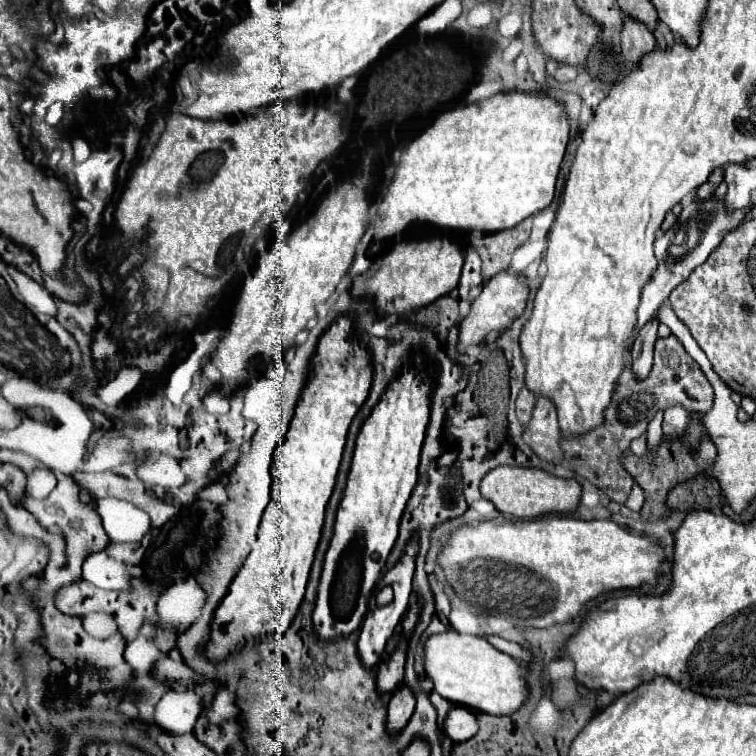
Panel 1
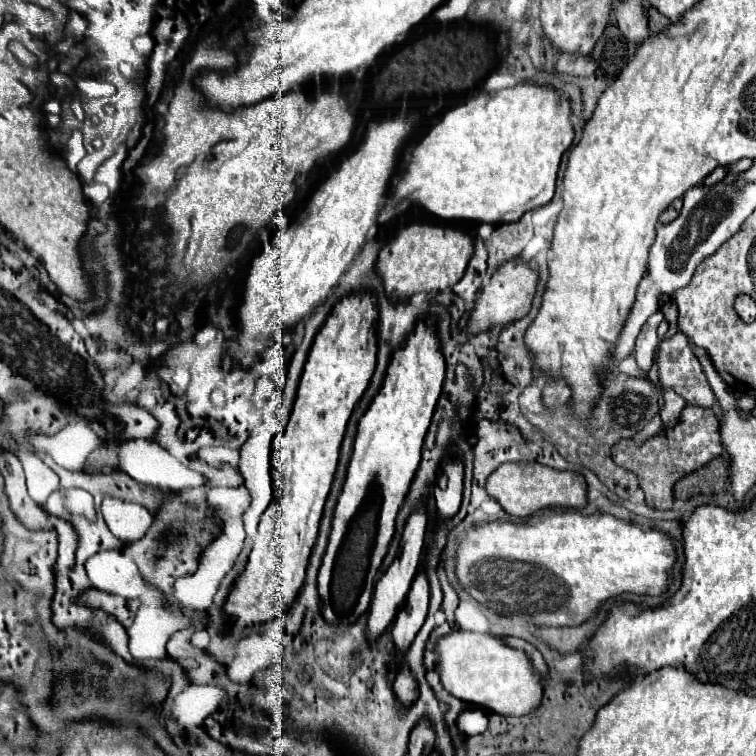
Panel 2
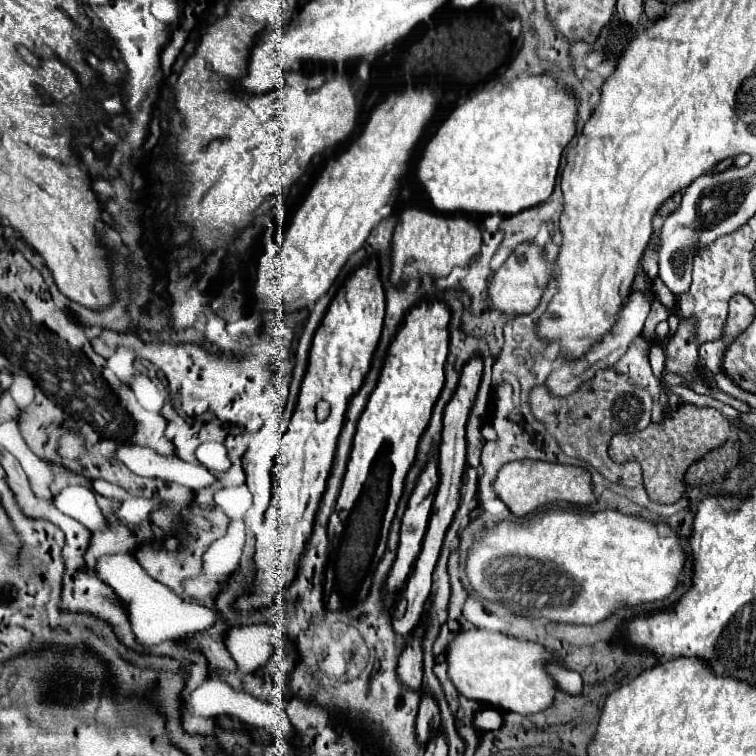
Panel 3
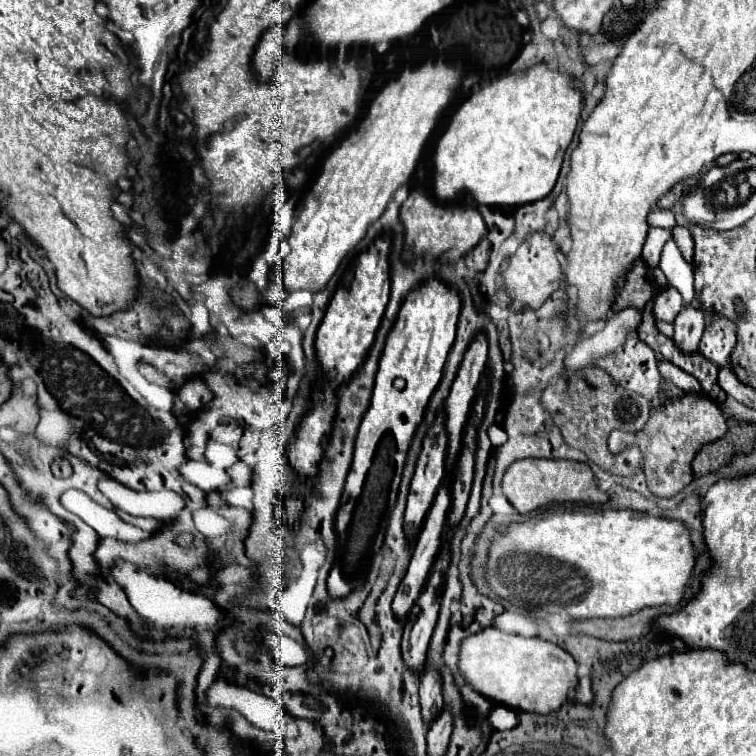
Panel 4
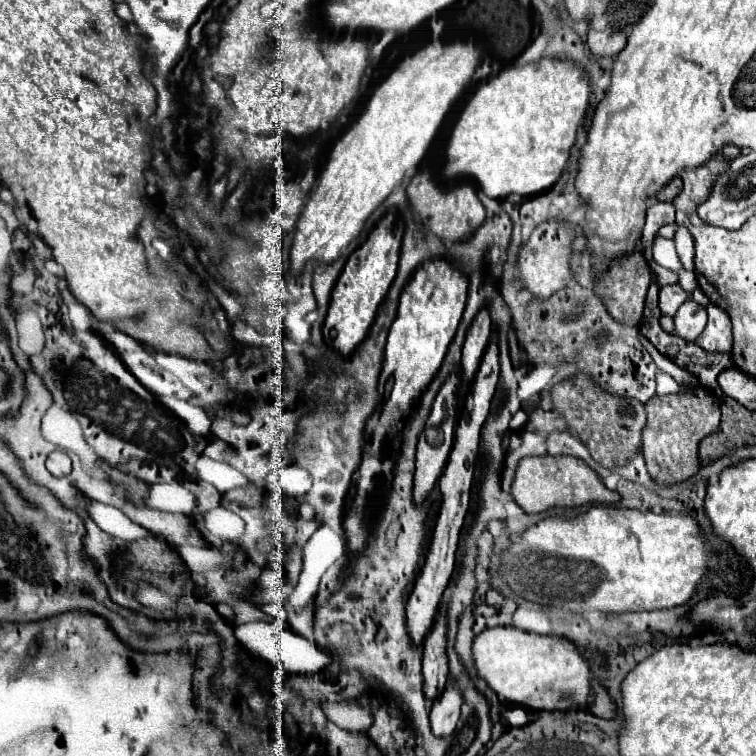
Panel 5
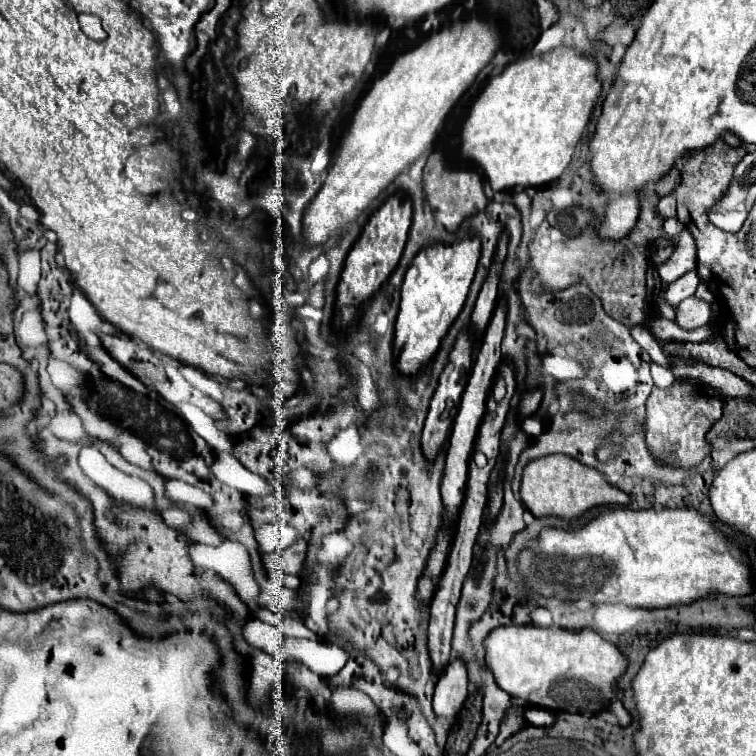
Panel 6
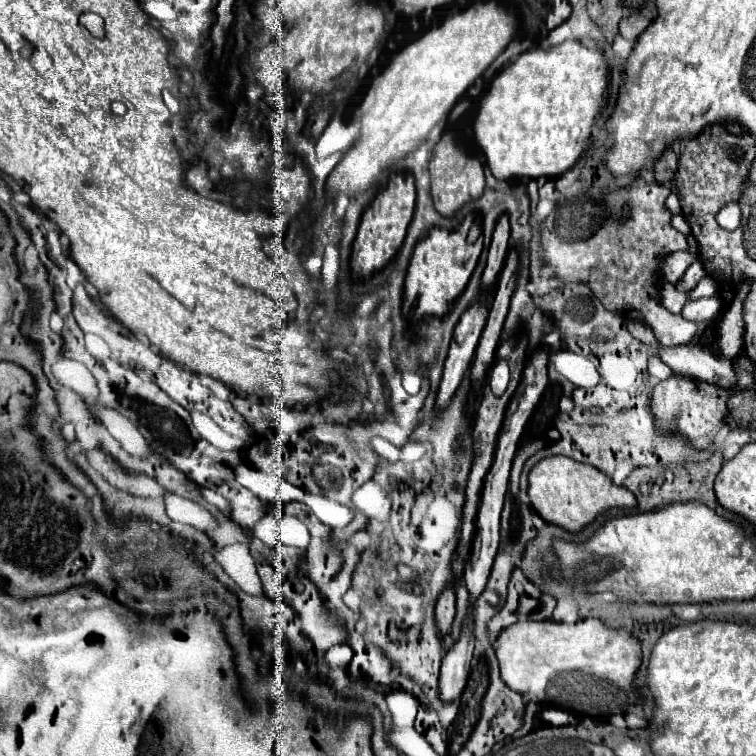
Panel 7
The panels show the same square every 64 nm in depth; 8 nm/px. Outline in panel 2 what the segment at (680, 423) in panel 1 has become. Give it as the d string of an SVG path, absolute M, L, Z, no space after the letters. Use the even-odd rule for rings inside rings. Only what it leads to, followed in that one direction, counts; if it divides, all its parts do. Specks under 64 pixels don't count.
M670 390L668 396L664 396L664 406L660 410L664 426L674 426L676 420L680 418L680 412L682 412L682 398Z

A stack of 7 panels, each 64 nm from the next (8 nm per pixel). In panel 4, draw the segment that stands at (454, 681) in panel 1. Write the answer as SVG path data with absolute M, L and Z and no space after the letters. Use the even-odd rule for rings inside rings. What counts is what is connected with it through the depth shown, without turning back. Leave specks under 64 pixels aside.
M484 628L462 642L460 672L486 698L522 712L550 714L574 700L578 662L572 654L542 638L526 638L498 628Z

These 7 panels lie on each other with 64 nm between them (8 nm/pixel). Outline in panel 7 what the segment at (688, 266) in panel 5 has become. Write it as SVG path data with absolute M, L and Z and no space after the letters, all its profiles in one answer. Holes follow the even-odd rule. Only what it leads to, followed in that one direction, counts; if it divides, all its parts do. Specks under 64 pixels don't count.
M672 252L664 258L660 266L660 273L663 281L668 281L673 284L680 282L686 268L696 260L696 256L692 252Z

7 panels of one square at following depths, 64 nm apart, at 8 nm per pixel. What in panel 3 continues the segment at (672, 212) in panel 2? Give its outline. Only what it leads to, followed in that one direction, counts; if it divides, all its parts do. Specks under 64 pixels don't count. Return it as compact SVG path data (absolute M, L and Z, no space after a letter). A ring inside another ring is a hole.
M676 192L674 196L670 196L660 208L658 208L658 214L662 216L662 218L666 218L666 216L670 216L678 206L680 206L680 198L682 198L682 192Z

